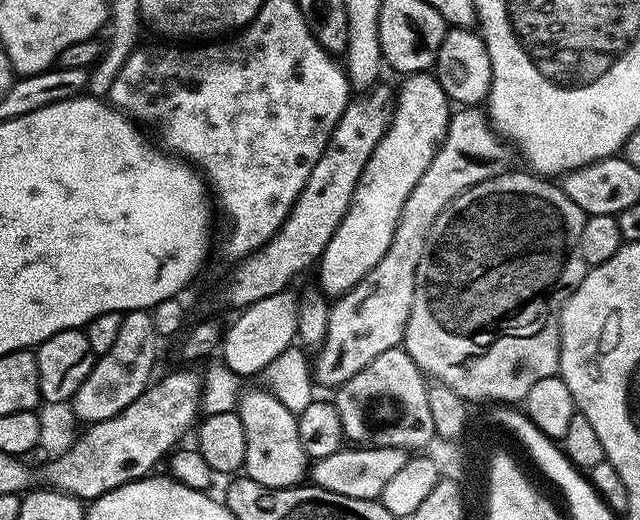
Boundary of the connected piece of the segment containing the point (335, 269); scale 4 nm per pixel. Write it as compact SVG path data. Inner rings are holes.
M420 73L406 76L402 82L397 87L395 112L389 129L377 143L377 149L373 149L357 181L357 189L353 189L353 201L349 201L349 209L341 225L337 225L337 233L333 233L319 258L317 287L328 297L338 297L353 289L353 285L360 283L365 273L369 273L369 269L385 257L385 249L389 249L389 241L393 241L405 197L413 193L413 185L421 181L421 173L429 169L429 161L433 161L437 149L445 141L453 104L445 89L441 89L439 80L434 74Z

